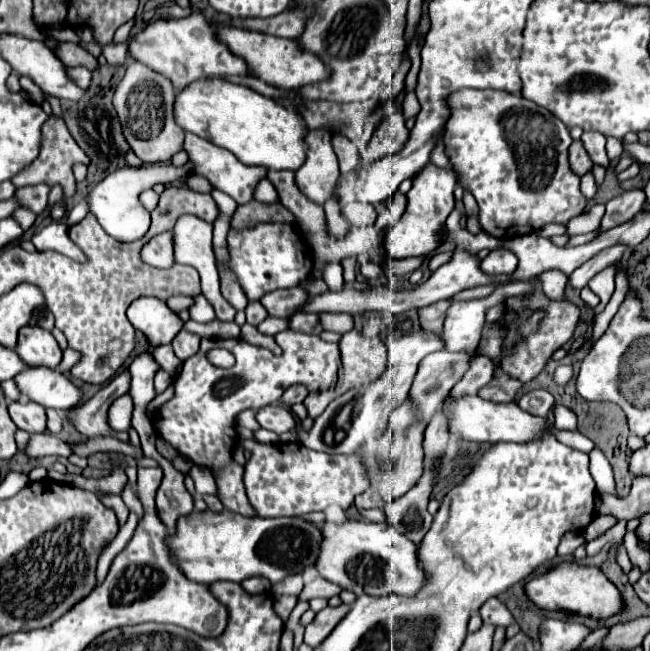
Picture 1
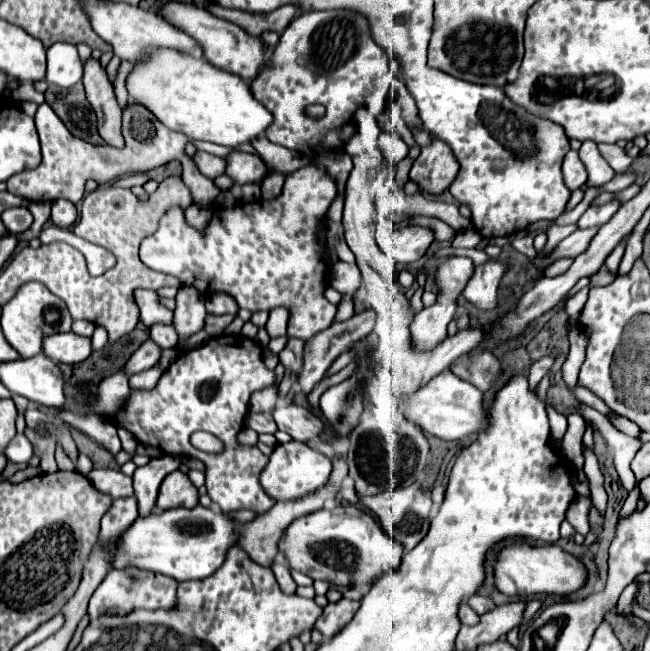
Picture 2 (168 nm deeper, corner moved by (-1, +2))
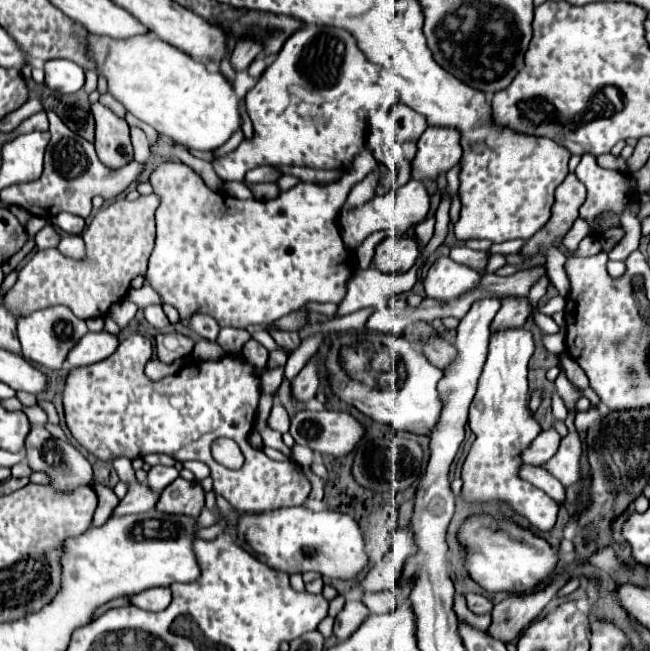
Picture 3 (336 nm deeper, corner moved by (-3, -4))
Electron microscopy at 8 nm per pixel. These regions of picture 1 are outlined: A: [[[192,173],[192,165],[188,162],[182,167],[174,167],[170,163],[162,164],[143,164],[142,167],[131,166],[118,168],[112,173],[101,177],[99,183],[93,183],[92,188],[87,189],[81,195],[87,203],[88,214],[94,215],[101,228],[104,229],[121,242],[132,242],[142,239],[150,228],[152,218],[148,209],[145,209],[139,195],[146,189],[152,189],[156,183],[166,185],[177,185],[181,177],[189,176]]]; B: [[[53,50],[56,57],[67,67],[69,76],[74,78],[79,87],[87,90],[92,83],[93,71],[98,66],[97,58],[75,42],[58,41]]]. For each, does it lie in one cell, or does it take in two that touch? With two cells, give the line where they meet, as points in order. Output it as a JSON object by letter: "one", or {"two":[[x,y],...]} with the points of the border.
{"A":"one","B":{"two":[[67,68],[81,65],[86,66],[92,72]]}}

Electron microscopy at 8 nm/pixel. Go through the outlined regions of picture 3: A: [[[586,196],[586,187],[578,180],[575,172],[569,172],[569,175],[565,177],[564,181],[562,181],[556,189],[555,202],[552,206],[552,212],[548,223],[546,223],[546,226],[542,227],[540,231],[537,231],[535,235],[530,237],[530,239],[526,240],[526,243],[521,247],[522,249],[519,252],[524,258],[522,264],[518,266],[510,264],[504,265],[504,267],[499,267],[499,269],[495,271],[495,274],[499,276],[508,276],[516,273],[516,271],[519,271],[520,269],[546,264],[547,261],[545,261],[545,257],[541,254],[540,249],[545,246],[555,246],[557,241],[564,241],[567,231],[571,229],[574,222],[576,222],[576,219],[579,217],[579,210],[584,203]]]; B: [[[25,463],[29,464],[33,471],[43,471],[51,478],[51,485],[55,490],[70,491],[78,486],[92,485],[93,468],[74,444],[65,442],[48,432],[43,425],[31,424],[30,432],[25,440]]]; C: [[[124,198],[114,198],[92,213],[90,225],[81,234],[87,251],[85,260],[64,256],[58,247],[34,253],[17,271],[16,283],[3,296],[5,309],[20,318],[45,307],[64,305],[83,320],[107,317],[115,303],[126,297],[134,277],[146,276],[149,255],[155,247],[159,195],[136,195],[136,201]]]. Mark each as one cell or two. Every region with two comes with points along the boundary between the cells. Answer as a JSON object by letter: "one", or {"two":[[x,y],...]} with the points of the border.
{"A":"one","B":"one","C":"one"}

